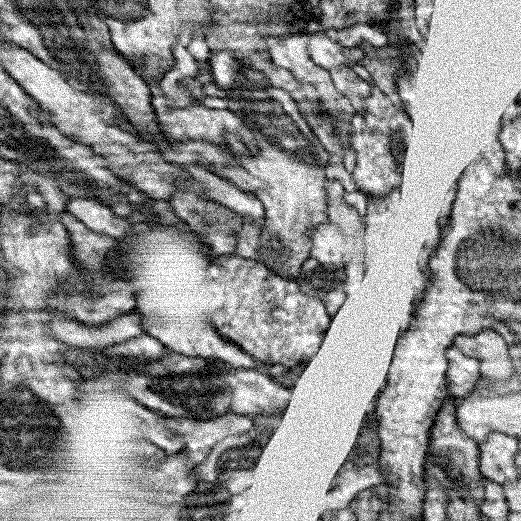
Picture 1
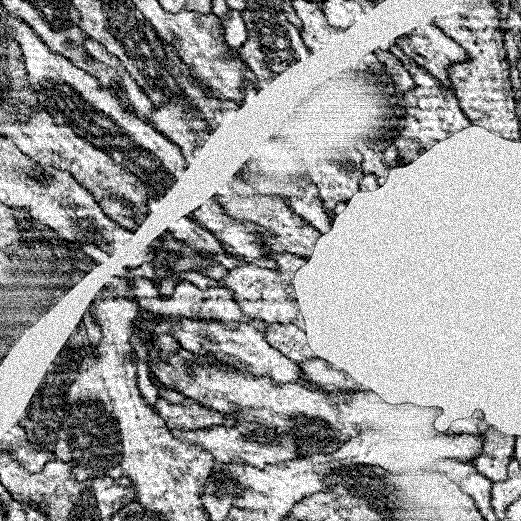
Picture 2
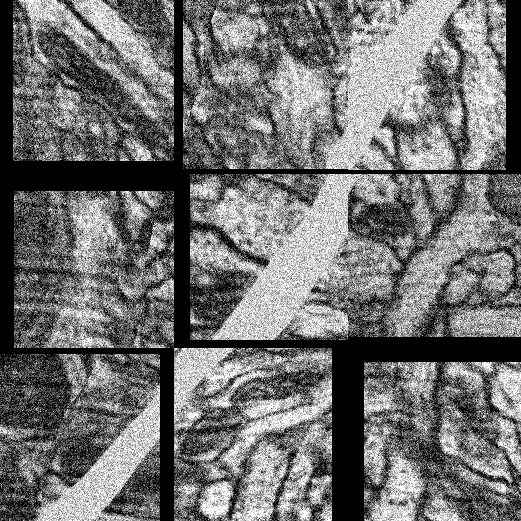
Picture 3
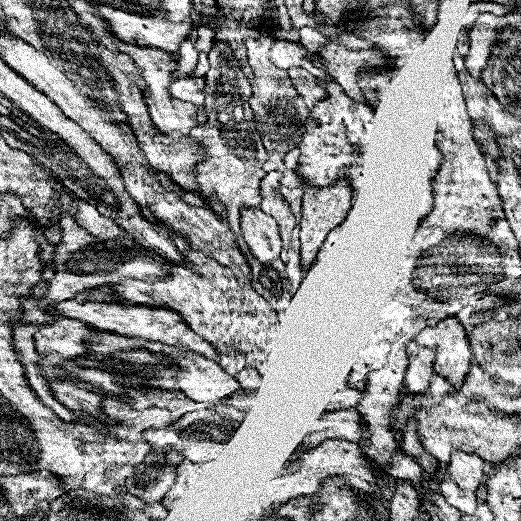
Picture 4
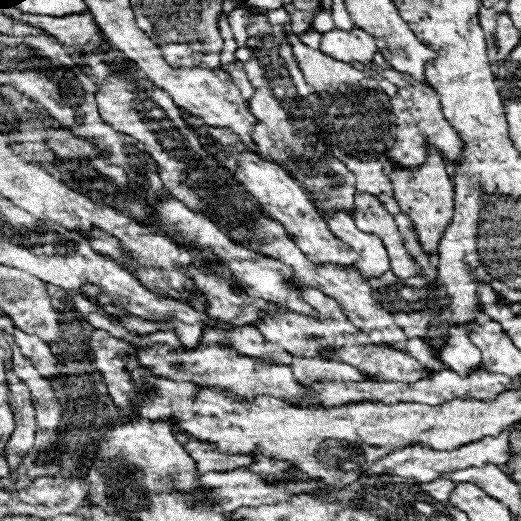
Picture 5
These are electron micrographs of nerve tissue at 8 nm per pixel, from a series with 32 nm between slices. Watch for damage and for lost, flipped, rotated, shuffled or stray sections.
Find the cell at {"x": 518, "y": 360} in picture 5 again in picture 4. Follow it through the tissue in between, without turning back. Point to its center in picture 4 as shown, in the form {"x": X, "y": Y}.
{"x": 452, "y": 355}

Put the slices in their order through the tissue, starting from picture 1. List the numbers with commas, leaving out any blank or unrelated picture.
1, 3, 4, 2, 5

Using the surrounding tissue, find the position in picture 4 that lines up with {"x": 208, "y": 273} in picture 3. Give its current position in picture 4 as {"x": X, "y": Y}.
{"x": 148, "y": 349}

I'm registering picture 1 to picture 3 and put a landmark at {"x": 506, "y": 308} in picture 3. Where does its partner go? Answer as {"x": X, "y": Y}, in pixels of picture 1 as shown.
{"x": 514, "y": 397}

